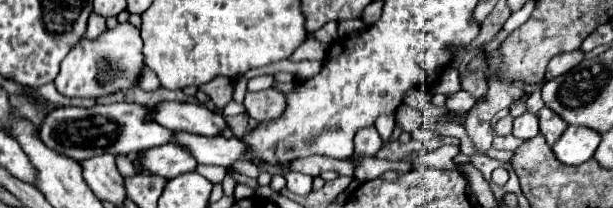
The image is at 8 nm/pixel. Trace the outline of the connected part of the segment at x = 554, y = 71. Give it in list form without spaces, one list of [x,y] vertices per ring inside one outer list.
[[[576,49],[576,51],[570,51],[570,53],[562,53],[558,57],[554,57],[546,69],[546,79],[552,79],[552,77],[558,77],[566,71],[570,71],[574,65],[578,65],[580,61],[584,59],[584,51],[582,49]]]

